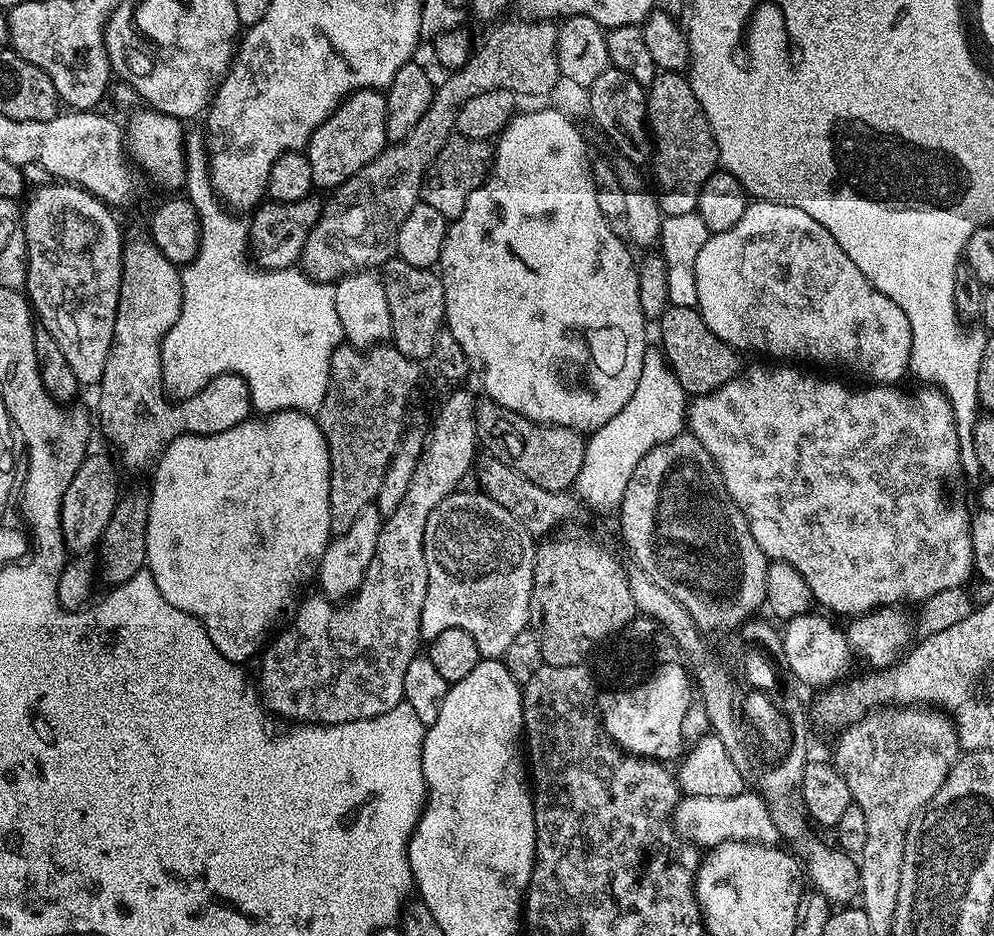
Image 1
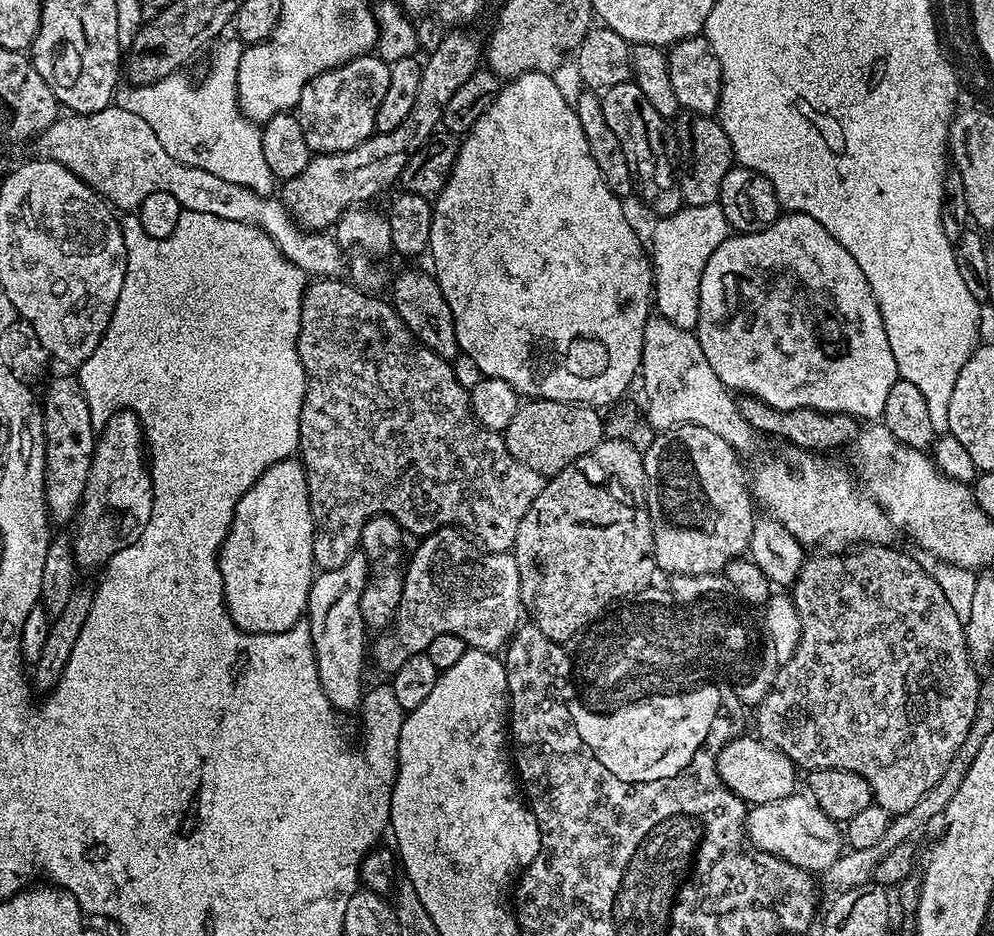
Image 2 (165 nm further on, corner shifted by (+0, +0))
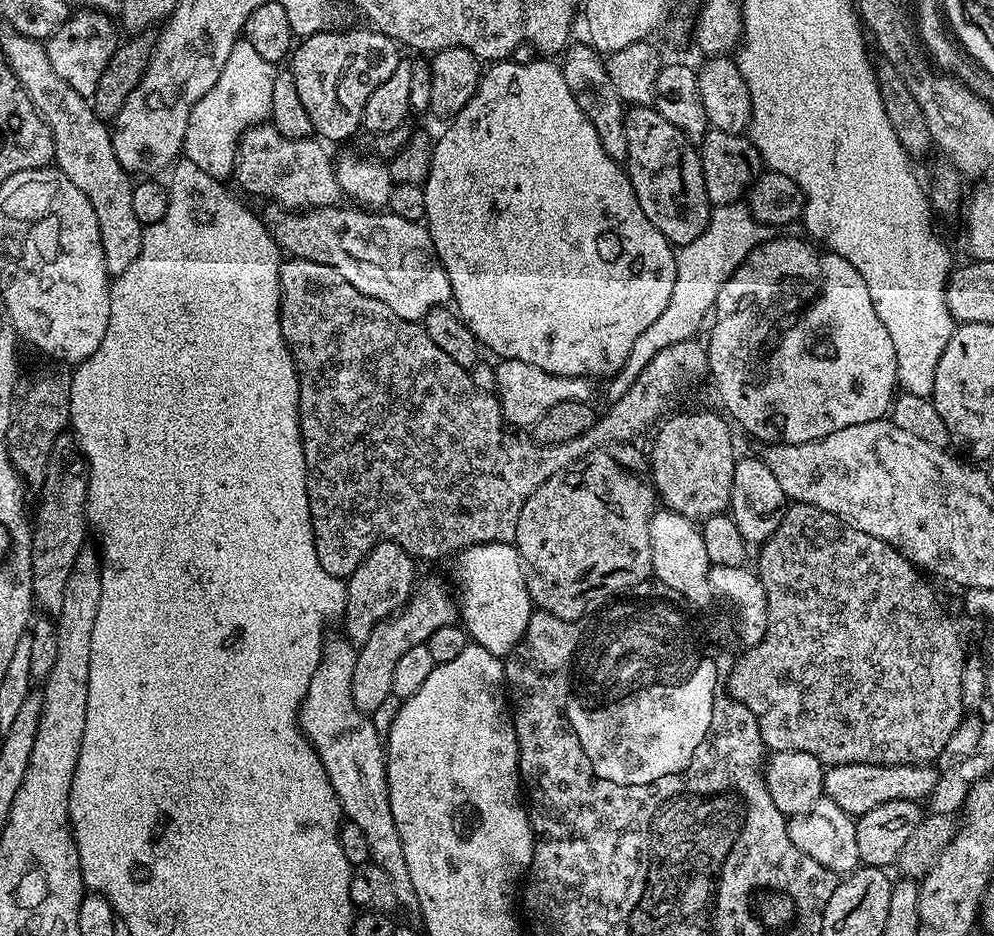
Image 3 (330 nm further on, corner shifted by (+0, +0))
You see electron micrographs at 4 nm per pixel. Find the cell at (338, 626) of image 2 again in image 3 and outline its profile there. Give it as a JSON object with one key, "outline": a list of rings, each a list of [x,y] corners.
{"outline":[[[343,635],[333,640],[325,639],[320,649],[318,670],[314,670],[314,678],[310,678],[308,693],[300,704],[300,728],[304,731],[330,782],[340,799],[343,815],[351,823],[366,834],[366,842],[370,842],[370,860],[382,870],[386,870],[386,878],[390,878],[390,886],[394,886],[394,898],[401,909],[405,908],[413,914],[419,913],[418,894],[414,894],[414,882],[410,882],[410,870],[406,866],[406,854],[402,854],[402,838],[398,838],[398,826],[394,826],[394,814],[390,814],[390,798],[388,797],[388,769],[386,767],[386,744],[382,733],[376,728],[375,719],[365,709],[359,708],[352,693],[354,682],[354,662],[358,651],[357,645]]]}

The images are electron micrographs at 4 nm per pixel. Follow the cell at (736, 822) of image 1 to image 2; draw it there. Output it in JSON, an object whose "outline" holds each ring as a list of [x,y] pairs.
{"outline":[[[793,794],[778,802],[751,805],[746,812],[746,831],[748,840],[755,848],[813,874],[822,874],[834,866],[836,859],[842,855],[841,825],[831,820],[804,794]]]}

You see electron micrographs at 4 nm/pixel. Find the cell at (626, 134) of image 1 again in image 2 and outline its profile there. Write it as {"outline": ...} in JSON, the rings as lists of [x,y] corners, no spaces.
{"outline":[[[635,82],[619,84],[603,89],[600,96],[602,115],[606,118],[610,130],[614,130],[618,142],[622,142],[622,150],[626,154],[626,162],[630,166],[638,196],[644,199],[644,204],[650,211],[656,212],[657,217],[670,216],[682,206],[680,185],[678,183],[678,164],[668,153],[664,145],[665,117],[650,106],[650,98],[638,90]]]}

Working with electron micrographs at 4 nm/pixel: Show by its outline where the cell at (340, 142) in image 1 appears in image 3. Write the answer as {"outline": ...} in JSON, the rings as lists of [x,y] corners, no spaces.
{"outline":[[[375,30],[340,31],[315,32],[312,36],[304,36],[290,56],[290,71],[298,98],[302,98],[306,114],[310,114],[313,133],[325,141],[348,140],[356,131],[361,131],[366,98],[370,98],[374,89],[390,78],[394,66],[398,66],[402,58],[396,41],[386,34]]]}

